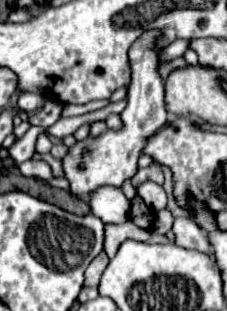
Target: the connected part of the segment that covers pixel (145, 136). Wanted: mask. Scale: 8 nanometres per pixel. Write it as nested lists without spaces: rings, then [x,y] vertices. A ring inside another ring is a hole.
[[[145,32],[129,50],[131,60],[131,84],[127,94],[127,108],[121,114],[123,126],[119,130],[105,130],[101,136],[89,136],[75,146],[61,158],[63,174],[69,182],[69,190],[73,196],[89,198],[101,186],[115,186],[121,188],[125,180],[131,180],[139,170],[139,158],[143,148],[149,144],[149,138],[157,134],[159,128],[167,122],[167,110],[163,102],[163,80],[157,72],[157,52],[153,50],[153,40],[159,32]]]

